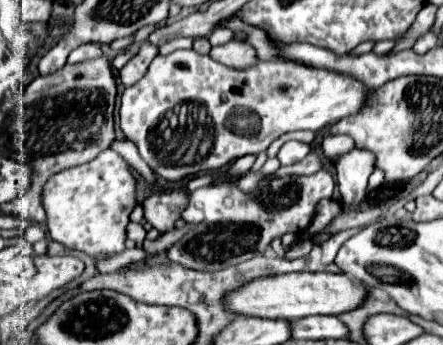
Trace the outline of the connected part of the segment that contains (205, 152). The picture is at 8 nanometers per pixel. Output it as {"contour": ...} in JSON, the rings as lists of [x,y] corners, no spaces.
{"contour":[[[194,50],[156,56],[142,80],[126,88],[120,104],[120,128],[132,140],[152,172],[166,182],[180,182],[202,172],[216,172],[246,154],[264,152],[276,138],[294,130],[318,132],[346,116],[358,114],[368,88],[350,76],[284,60],[260,60],[246,70],[234,70]]]}

